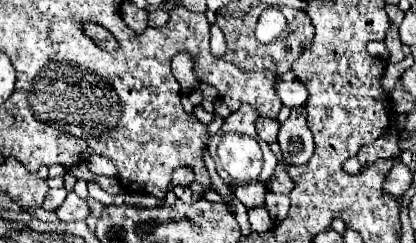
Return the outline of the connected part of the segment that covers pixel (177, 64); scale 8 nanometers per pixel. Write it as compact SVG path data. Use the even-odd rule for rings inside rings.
M182 52L180 58L178 54L172 58L172 74L182 88L182 94L190 94L200 84L200 80L194 76L194 56L188 52Z

